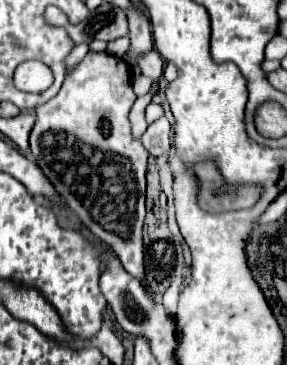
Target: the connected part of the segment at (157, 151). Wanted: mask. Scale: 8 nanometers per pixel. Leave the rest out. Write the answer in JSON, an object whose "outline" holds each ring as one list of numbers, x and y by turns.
{"outline":[[166,115,148,125,142,135,142,145,152,157,160,157,172,149,172,125]]}

